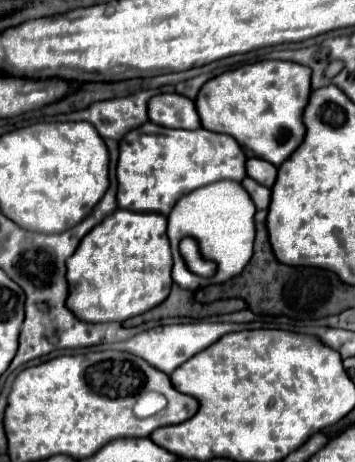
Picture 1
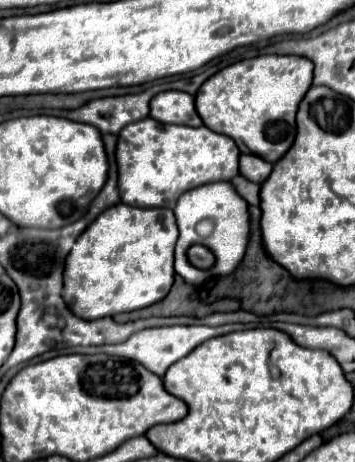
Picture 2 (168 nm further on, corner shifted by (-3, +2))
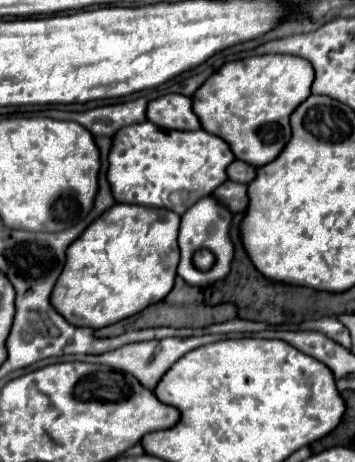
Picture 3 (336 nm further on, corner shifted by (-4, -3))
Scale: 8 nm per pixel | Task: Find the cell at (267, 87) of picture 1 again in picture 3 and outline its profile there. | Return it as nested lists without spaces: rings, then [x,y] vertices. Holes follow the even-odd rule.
[[[260,55],[226,63],[194,93],[192,107],[202,129],[222,137],[236,159],[256,167],[274,161],[290,141],[290,115],[310,95],[312,65],[296,55]]]

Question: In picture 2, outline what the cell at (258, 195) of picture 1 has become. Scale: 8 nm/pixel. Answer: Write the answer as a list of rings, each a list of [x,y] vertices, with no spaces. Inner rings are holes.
[[[235,176],[235,180],[231,180],[235,192],[251,206],[259,204],[259,186],[253,182],[247,182],[243,176]]]

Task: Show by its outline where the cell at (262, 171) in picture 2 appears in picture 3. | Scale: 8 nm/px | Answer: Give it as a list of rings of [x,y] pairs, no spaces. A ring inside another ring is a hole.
[[[234,161],[230,167],[228,167],[228,177],[236,183],[252,183],[256,179],[256,167],[250,165],[250,163],[244,163],[244,161]]]

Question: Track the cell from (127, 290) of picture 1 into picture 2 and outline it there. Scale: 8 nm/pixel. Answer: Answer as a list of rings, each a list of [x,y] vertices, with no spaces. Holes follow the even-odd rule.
[[[115,204],[101,212],[77,238],[65,260],[63,300],[83,320],[97,320],[151,306],[173,286],[173,248],[177,242],[173,210]]]

